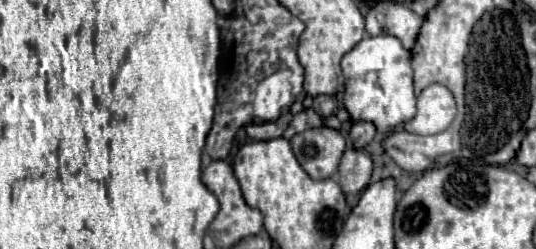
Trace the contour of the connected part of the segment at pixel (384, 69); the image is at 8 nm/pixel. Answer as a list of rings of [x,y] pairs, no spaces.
[[[389,35],[365,37],[341,59],[345,77],[343,105],[353,123],[369,121],[379,133],[391,133],[395,127],[415,117],[415,93],[411,53],[405,51],[399,39]]]

